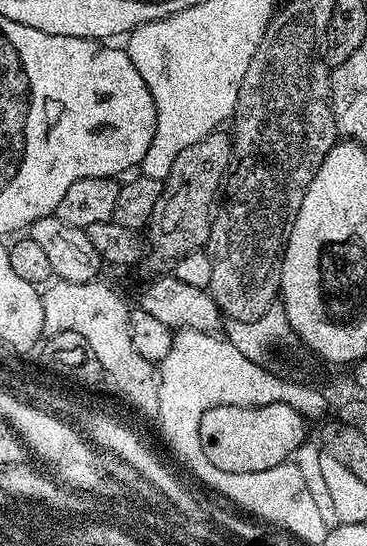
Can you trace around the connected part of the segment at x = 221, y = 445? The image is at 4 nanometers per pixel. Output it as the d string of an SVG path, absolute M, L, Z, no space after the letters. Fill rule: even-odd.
M268 404L267 407L218 406L204 412L200 417L200 443L212 466L224 472L264 472L293 459L297 449L307 441L306 425L307 419L288 404Z

